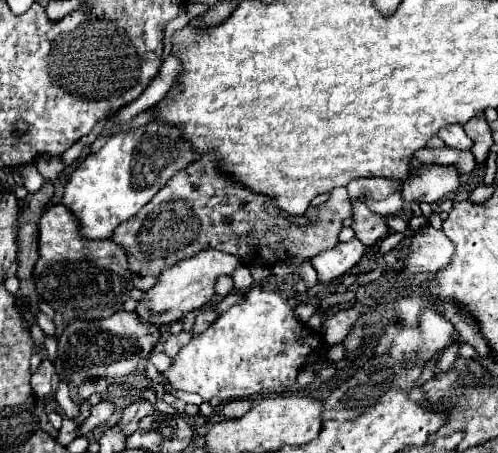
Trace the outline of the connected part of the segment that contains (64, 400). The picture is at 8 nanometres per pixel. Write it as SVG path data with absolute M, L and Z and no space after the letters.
M63 381L60 382L55 397L67 417L73 419L78 417L80 414L78 406L71 400L69 394L65 393L65 383Z

